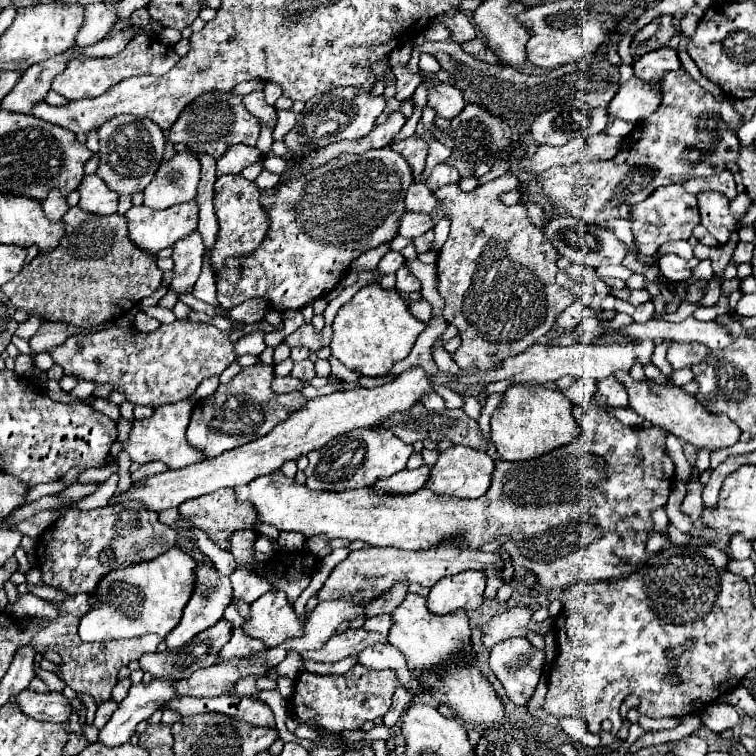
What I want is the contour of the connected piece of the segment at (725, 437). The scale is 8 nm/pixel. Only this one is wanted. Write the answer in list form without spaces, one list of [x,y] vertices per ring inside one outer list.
[[[620,371],[616,373],[616,379],[622,381],[628,389],[630,397],[630,407],[650,421],[656,427],[666,429],[668,433],[676,435],[678,439],[694,445],[694,449],[708,449],[708,451],[718,451],[732,447],[740,439],[740,429],[736,427],[734,421],[728,419],[728,415],[722,413],[712,413],[708,411],[702,403],[696,401],[694,395],[688,395],[680,387],[668,387],[668,385],[654,385],[652,381],[634,381],[628,373]]]

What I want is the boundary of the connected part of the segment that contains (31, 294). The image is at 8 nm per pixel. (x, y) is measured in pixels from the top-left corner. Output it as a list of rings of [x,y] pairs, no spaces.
[[[70,207],[64,215],[64,225],[66,233],[52,253],[34,257],[10,283],[2,285],[2,291],[16,309],[24,309],[28,315],[40,315],[46,321],[66,321],[78,327],[92,327],[108,319],[124,317],[138,305],[138,301],[152,295],[162,285],[162,271],[156,265],[158,257],[146,255],[146,251],[138,251],[138,247],[130,243],[126,219],[118,213],[100,217],[78,207]]]

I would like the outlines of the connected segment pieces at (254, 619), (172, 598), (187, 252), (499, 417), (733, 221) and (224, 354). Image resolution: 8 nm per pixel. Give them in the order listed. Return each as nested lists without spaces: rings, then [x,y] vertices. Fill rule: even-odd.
[[[268,591],[250,605],[250,619],[244,623],[244,633],[262,639],[266,647],[302,635],[306,617],[296,615],[284,591]]]
[[[174,547],[166,555],[160,555],[152,561],[130,565],[126,569],[108,573],[106,577],[102,577],[102,581],[98,583],[98,589],[94,593],[100,599],[98,607],[92,609],[88,615],[84,615],[80,621],[82,641],[94,643],[94,641],[108,641],[108,639],[132,639],[132,637],[142,637],[146,633],[158,633],[160,637],[166,637],[180,623],[182,611],[194,591],[194,583],[196,583],[194,567],[196,567],[196,563],[190,559],[190,555],[186,555],[182,549]]]
[[[194,231],[192,235],[188,235],[186,239],[182,239],[174,245],[172,259],[176,265],[174,265],[170,291],[174,291],[178,297],[192,291],[192,287],[200,275],[202,253],[204,253],[204,245],[202,245],[202,237],[198,231]]]
[[[510,385],[492,415],[492,443],[504,461],[530,461],[576,439],[580,427],[572,417],[572,403],[560,393],[544,387]]]
[[[716,191],[698,193],[702,225],[710,231],[710,235],[720,243],[728,243],[730,233],[738,231],[740,217],[730,211],[730,201]]]
[[[174,321],[170,325],[162,325],[154,333],[140,333],[134,327],[110,327],[106,331],[94,335],[80,335],[80,349],[78,337],[66,339],[62,345],[50,351],[54,363],[64,369],[64,375],[78,377],[82,381],[94,381],[96,385],[112,385],[112,391],[124,393],[126,401],[132,405],[152,405],[160,407],[166,403],[178,403],[192,395],[202,379],[220,375],[232,361],[234,361],[234,345],[228,339],[228,333],[216,329],[210,323],[202,321]]]

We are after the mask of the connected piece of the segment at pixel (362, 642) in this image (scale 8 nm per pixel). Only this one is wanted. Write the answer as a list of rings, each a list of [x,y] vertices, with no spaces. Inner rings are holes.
[[[354,629],[354,631],[344,631],[336,633],[330,637],[326,647],[318,651],[302,651],[300,657],[304,661],[320,661],[320,663],[334,663],[350,655],[358,655],[362,649],[374,645],[374,643],[386,643],[384,635],[378,633],[368,633],[364,629]]]

